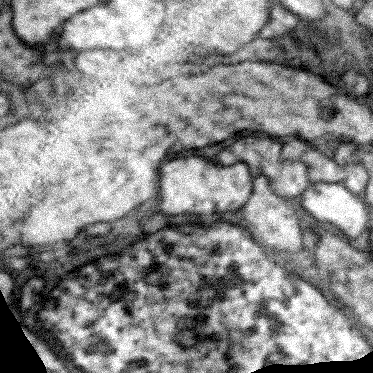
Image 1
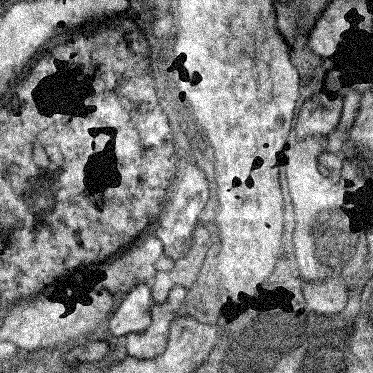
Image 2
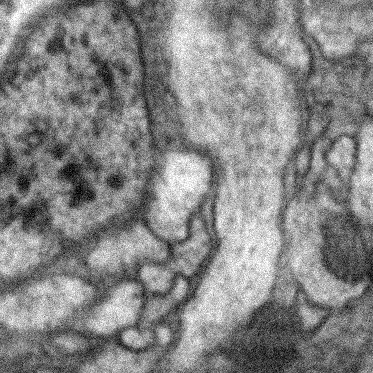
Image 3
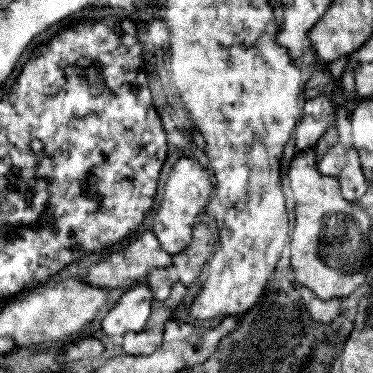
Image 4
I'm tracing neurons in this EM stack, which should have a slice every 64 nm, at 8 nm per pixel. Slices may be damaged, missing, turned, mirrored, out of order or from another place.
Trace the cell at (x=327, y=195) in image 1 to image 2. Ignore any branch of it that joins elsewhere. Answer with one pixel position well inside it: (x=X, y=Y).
(x=134, y=315)

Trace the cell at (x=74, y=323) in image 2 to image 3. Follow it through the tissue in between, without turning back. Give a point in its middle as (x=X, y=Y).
(x=42, y=307)

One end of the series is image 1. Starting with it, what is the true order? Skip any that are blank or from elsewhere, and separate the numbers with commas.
1, 3, 4, 2

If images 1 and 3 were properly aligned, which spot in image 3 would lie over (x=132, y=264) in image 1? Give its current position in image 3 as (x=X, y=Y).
(x=126, y=97)

